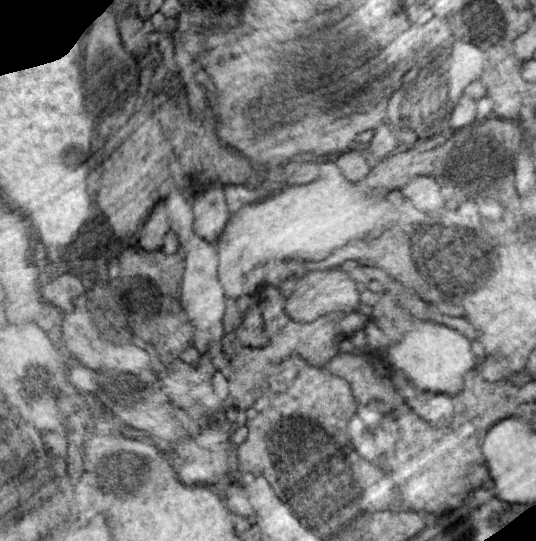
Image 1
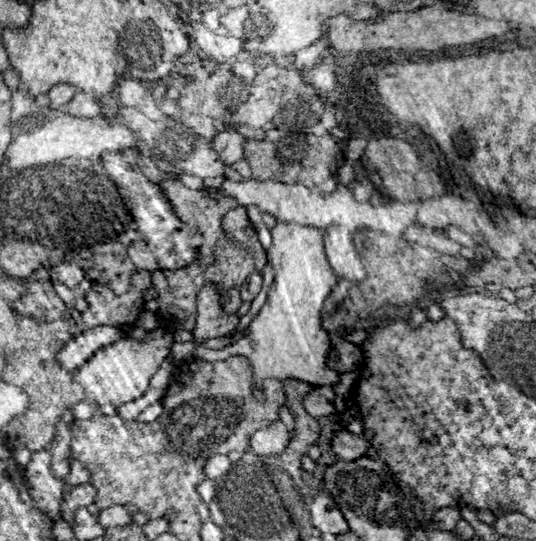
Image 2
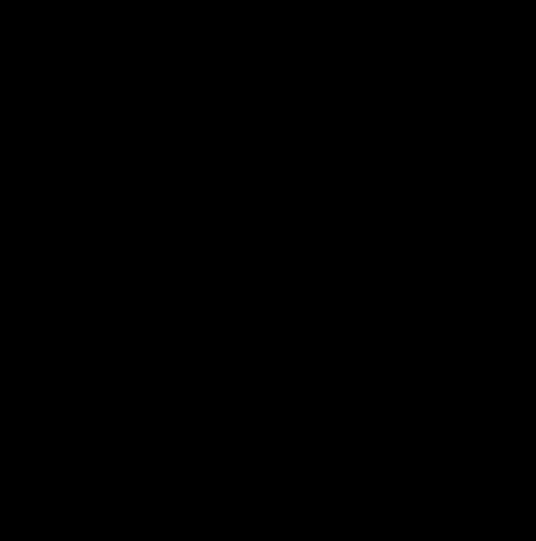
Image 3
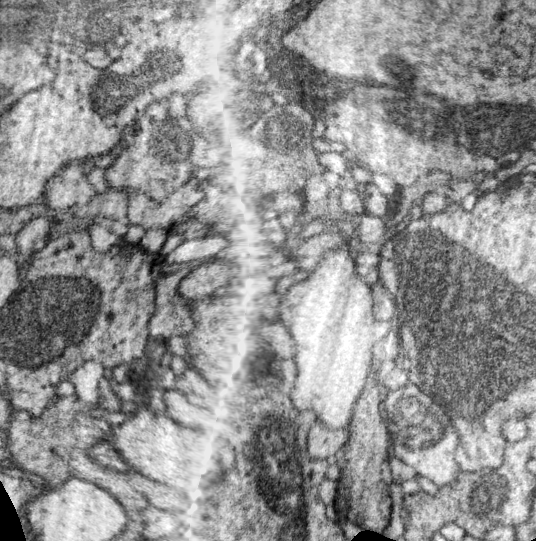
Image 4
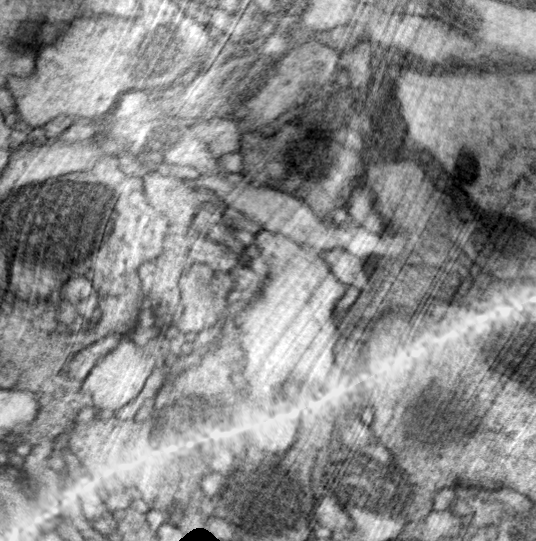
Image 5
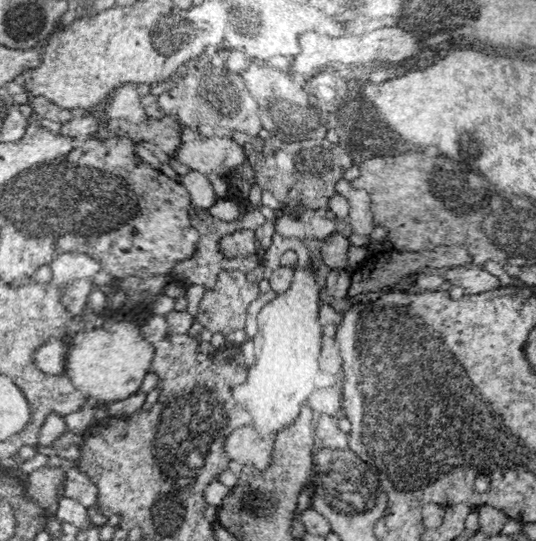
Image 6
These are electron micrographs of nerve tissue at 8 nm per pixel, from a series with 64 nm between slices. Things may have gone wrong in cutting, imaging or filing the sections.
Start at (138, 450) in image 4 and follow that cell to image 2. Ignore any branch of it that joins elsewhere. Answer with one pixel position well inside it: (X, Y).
(120, 374)

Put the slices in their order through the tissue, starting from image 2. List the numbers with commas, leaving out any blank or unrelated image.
2, 5, 1, 6, 4

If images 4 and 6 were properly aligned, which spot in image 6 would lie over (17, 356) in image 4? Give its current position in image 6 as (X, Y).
(19, 214)

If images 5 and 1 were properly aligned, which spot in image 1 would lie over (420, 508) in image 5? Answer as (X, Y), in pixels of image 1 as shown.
(434, 29)

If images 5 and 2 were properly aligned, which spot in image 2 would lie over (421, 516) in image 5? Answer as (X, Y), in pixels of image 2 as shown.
(423, 532)

